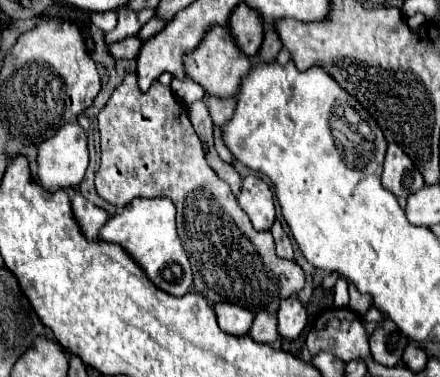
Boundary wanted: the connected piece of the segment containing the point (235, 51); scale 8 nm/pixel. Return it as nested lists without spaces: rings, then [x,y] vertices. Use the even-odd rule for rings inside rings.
[[[212,25],[208,29],[208,35],[204,35],[204,41],[200,41],[200,45],[186,57],[184,69],[190,79],[194,79],[196,83],[200,83],[204,87],[206,93],[212,93],[216,97],[234,97],[238,93],[242,77],[250,69],[250,59],[236,45],[228,25],[224,25],[224,27]]]

